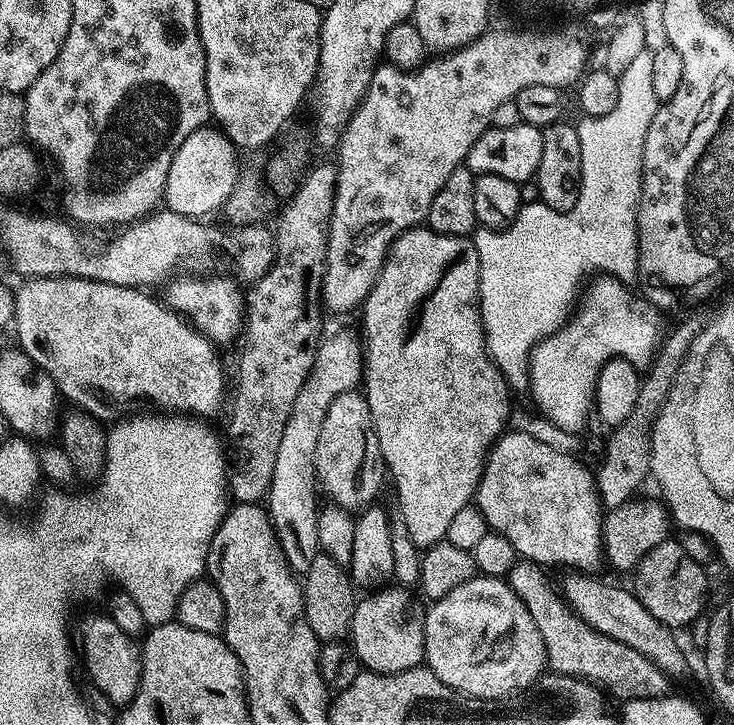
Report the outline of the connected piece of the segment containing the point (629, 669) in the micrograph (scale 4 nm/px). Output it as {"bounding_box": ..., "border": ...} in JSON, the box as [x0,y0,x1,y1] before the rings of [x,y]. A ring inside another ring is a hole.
{"bounding_box":[506,559,670,702],"border":[[[521,559],[508,571],[506,583],[530,610],[534,626],[542,634],[546,664],[553,673],[562,676],[578,676],[599,686],[605,693],[614,695],[620,702],[656,702],[670,687],[668,677],[658,670],[638,650],[630,650],[622,642],[601,632],[595,632],[579,614],[568,607],[568,601],[548,581],[543,567],[530,560]],[[613,692],[613,693],[612,693]]]}

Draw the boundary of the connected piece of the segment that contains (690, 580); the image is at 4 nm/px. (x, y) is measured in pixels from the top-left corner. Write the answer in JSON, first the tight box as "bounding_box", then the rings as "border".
{"bounding_box":[631,538,706,630],"border":[[[669,538],[650,550],[637,562],[631,573],[631,591],[635,592],[638,602],[658,618],[667,628],[681,630],[691,620],[700,616],[704,608],[706,593],[700,588],[700,575],[706,571],[705,565],[694,562],[680,545],[679,539]]]}

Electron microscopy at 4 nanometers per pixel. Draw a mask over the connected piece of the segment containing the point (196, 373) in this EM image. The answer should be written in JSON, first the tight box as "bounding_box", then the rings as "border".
{"bounding_box":[14,276,224,422],"border":[[[37,276],[23,281],[21,288],[15,289],[16,293],[16,318],[14,329],[19,347],[36,365],[56,383],[59,395],[70,400],[77,409],[86,411],[101,422],[115,422],[125,414],[131,413],[139,404],[153,404],[153,409],[167,410],[172,414],[195,414],[200,418],[208,418],[208,415],[220,404],[224,396],[224,372],[220,369],[220,360],[216,357],[217,349],[212,341],[196,331],[185,317],[173,310],[167,303],[159,304],[152,296],[147,296],[147,291],[139,288],[127,288],[126,286],[114,286],[110,282],[98,282],[97,280],[83,280],[77,276]]]}

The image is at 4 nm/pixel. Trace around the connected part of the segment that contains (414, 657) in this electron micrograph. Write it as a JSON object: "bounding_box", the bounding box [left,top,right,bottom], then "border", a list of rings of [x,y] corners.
{"bounding_box":[350,586,425,674],"border":[[[408,586],[381,587],[373,596],[357,599],[350,641],[355,659],[369,672],[398,674],[402,670],[419,668],[424,659],[425,605],[416,601],[417,593]]]}

